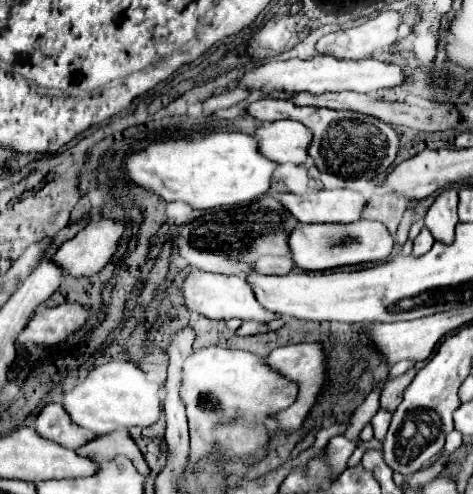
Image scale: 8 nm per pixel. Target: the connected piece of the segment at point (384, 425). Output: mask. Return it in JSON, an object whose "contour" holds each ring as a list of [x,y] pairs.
{"contour":[[[380,408],[380,410],[374,414],[374,418],[372,418],[372,426],[374,426],[374,436],[376,436],[378,440],[384,438],[384,432],[388,430],[390,418],[392,418],[392,414],[388,414],[384,408]]]}

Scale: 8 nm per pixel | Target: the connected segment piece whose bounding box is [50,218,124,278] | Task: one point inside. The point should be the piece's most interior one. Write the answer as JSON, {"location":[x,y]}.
{"location":[85,254]}

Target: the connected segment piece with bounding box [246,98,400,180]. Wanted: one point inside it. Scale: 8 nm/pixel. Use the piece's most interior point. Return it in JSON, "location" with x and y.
{"location":[348,144]}

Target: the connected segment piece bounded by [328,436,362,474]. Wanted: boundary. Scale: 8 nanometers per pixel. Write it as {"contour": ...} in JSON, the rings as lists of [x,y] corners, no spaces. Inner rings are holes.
{"contour":[[[334,436],[330,442],[328,442],[328,460],[332,462],[332,468],[336,468],[336,472],[344,472],[346,468],[346,462],[350,458],[350,454],[358,448],[362,440],[350,440],[346,436]]]}

